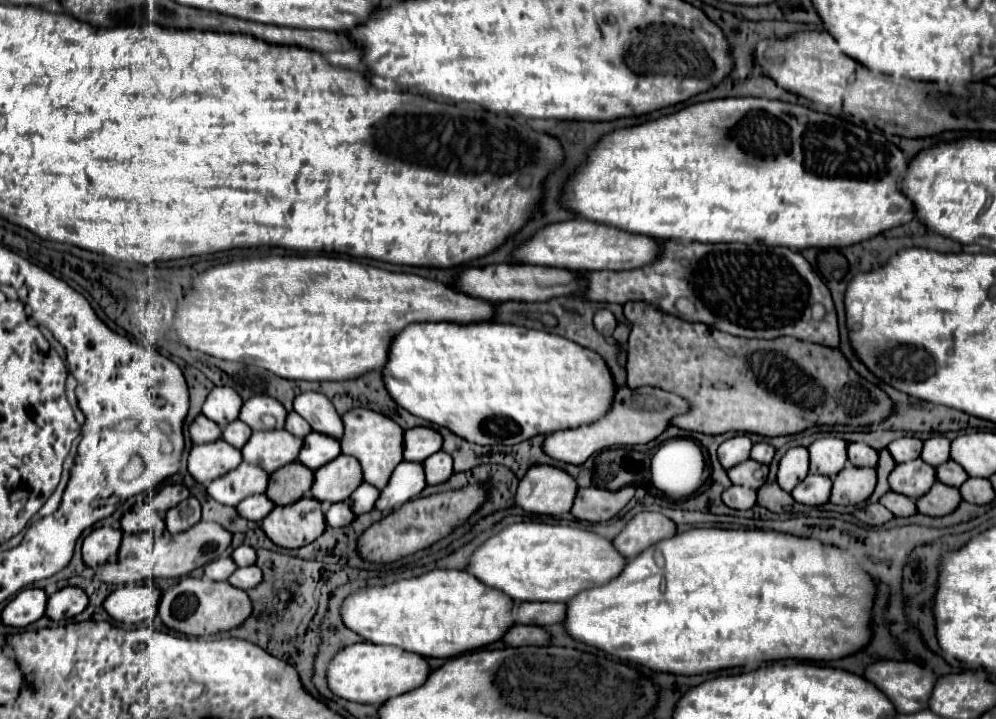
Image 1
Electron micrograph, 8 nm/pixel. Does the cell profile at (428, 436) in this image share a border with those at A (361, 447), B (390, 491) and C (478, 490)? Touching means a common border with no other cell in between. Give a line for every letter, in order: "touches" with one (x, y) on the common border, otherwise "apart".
A: touches (403, 446)
B: touches (413, 461)
C: apart

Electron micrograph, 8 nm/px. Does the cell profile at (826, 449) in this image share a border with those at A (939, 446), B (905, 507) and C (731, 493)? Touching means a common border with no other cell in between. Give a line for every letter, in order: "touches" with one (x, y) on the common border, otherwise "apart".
A: apart
B: apart
C: apart

